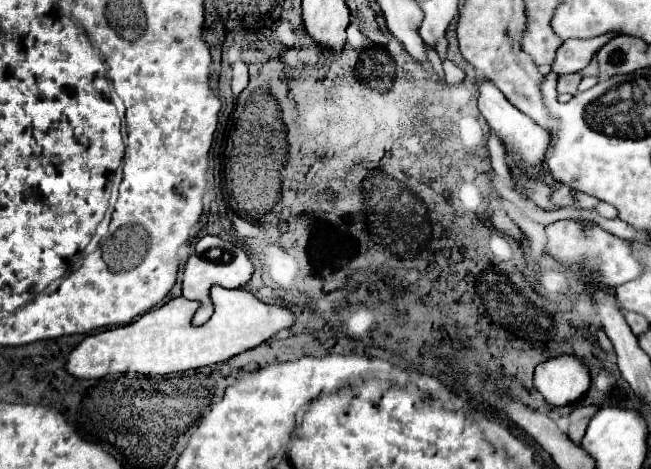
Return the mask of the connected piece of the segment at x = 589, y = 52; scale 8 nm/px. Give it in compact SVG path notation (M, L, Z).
M600 36L592 40L566 40L556 52L556 60L552 62L552 72L556 74L570 74L586 68L596 54L598 48L602 48L604 42L612 40L614 36Z

